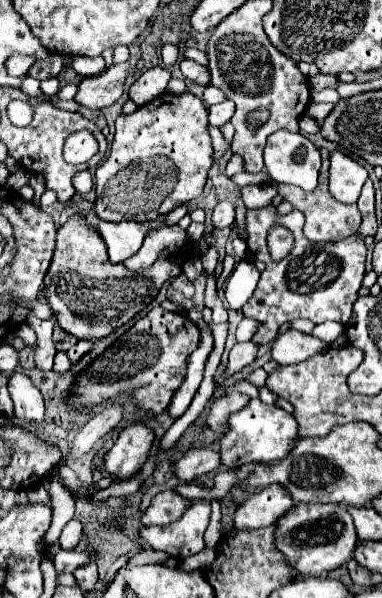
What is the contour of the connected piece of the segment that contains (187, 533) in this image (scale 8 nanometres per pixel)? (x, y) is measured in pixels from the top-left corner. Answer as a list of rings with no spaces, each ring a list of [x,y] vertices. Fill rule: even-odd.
[[[194,502],[184,516],[166,526],[146,526],[140,536],[154,548],[174,558],[186,558],[206,548],[204,532],[210,520],[210,504]]]

